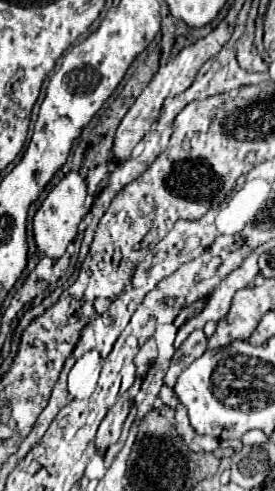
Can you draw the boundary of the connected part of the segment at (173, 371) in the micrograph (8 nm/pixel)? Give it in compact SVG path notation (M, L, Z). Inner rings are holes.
M196 329L196 331L192 331L190 337L176 349L176 353L174 353L172 361L170 361L170 367L168 367L168 371L166 371L166 377L164 377L164 383L166 383L168 387L174 387L178 375L180 375L194 359L198 359L200 355L204 355L206 343L208 343L208 339L206 339L204 331L202 331L202 329Z

